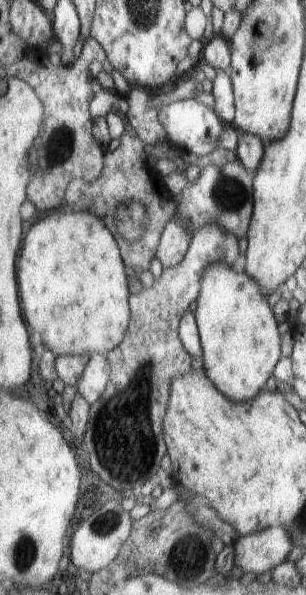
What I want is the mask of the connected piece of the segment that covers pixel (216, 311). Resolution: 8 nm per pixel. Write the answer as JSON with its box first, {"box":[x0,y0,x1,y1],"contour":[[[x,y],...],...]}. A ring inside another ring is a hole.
{"box":[197,261,285,401],"contour":[[[217,261],[207,268],[203,277],[203,291],[199,297],[197,315],[202,331],[203,345],[205,348],[204,361],[207,361],[207,371],[211,379],[223,389],[227,395],[235,397],[237,401],[251,401],[259,397],[259,393],[267,387],[285,357],[285,335],[281,335],[281,322],[275,307],[271,307],[269,296],[263,293],[263,287],[247,270],[239,273],[227,261]]]}

